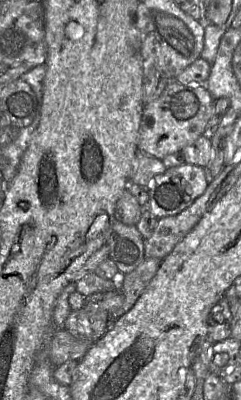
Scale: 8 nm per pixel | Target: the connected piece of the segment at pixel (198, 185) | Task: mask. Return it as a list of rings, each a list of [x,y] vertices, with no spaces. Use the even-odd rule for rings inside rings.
[[[184,162],[156,175],[150,185],[147,209],[157,218],[179,214],[202,195],[210,182],[207,169]]]

